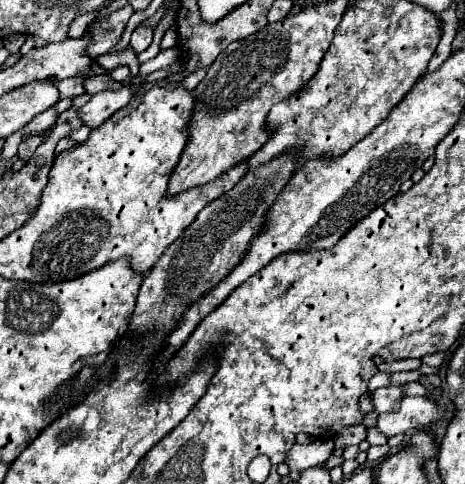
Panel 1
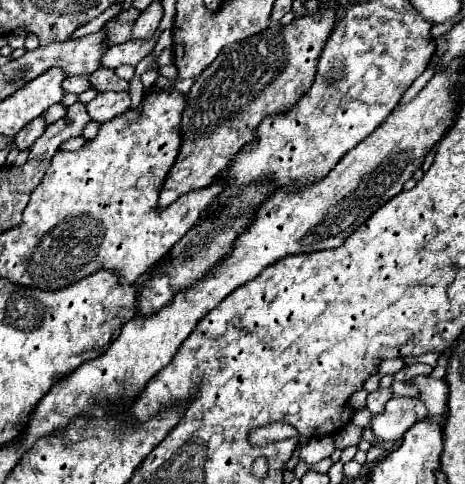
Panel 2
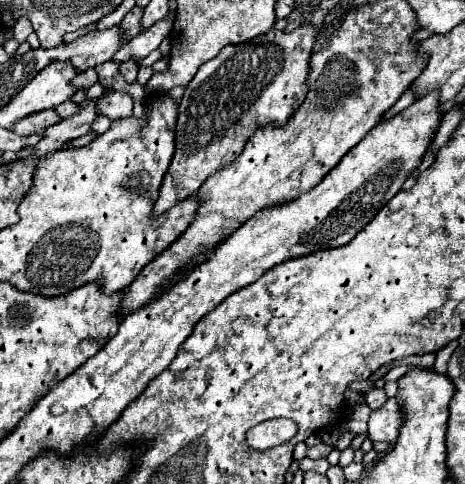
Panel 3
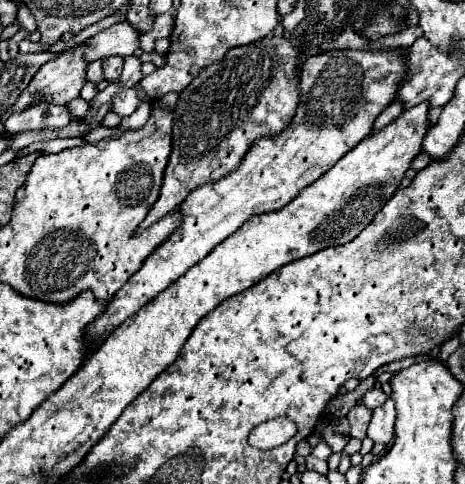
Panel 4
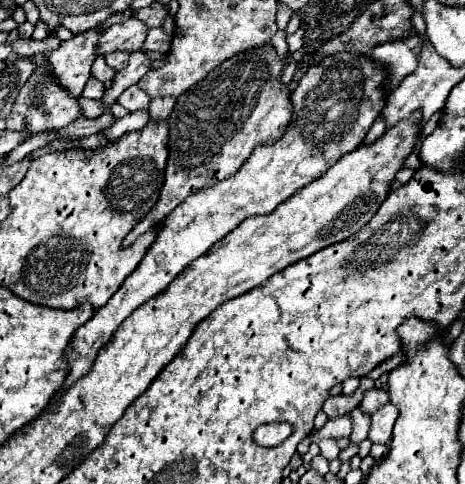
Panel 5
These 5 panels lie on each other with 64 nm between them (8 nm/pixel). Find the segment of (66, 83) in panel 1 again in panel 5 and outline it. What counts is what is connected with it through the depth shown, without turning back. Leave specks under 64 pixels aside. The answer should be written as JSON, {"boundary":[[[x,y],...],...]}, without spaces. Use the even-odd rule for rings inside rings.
{"boundary":[[[100,56],[100,60],[94,60],[92,64],[92,78],[100,80],[100,82],[106,82],[106,80],[112,80],[116,76],[116,72],[112,72],[108,68],[108,64],[104,62],[104,56]]]}

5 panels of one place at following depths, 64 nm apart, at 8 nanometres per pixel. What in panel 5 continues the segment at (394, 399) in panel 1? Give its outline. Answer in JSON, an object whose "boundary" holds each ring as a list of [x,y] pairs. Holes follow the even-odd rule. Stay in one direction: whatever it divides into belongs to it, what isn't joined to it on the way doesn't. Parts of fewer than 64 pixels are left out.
{"boundary":[[[372,388],[372,390],[368,390],[368,392],[364,394],[364,398],[362,398],[362,402],[360,402],[360,408],[362,408],[364,414],[372,414],[372,412],[376,412],[380,406],[384,406],[388,400],[390,400],[390,398],[388,398],[388,392],[384,392],[382,388]]]}

